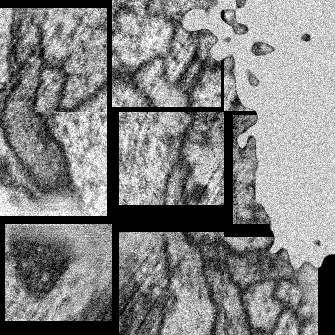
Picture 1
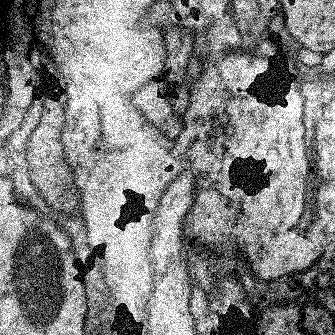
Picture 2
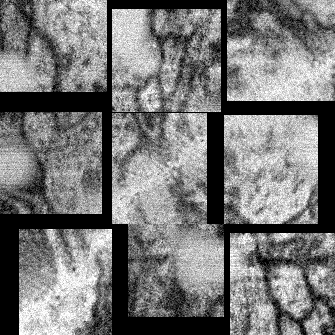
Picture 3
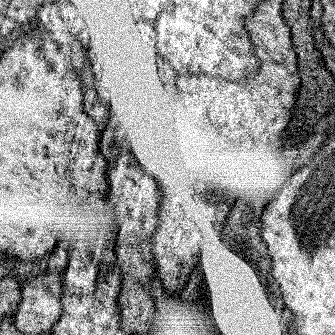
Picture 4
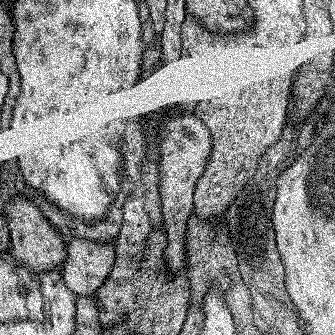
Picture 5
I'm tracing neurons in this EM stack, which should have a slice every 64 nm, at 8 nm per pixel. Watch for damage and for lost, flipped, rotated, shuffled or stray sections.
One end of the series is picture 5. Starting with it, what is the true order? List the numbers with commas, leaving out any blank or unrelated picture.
5, 4, 3, 2, 1

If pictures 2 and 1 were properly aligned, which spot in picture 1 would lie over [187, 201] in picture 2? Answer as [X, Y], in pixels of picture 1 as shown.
[191, 169]

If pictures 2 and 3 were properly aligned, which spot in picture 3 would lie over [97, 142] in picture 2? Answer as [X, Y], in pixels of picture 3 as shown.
[51, 129]

